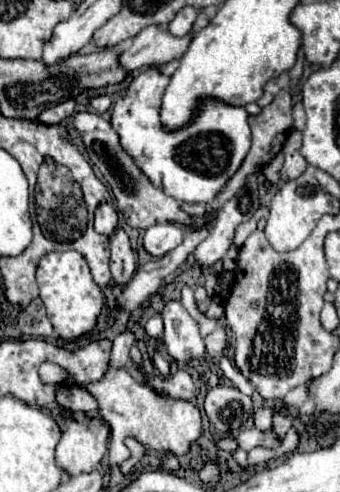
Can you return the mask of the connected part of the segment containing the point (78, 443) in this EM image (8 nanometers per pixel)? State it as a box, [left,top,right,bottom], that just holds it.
[55,418,109,476]

